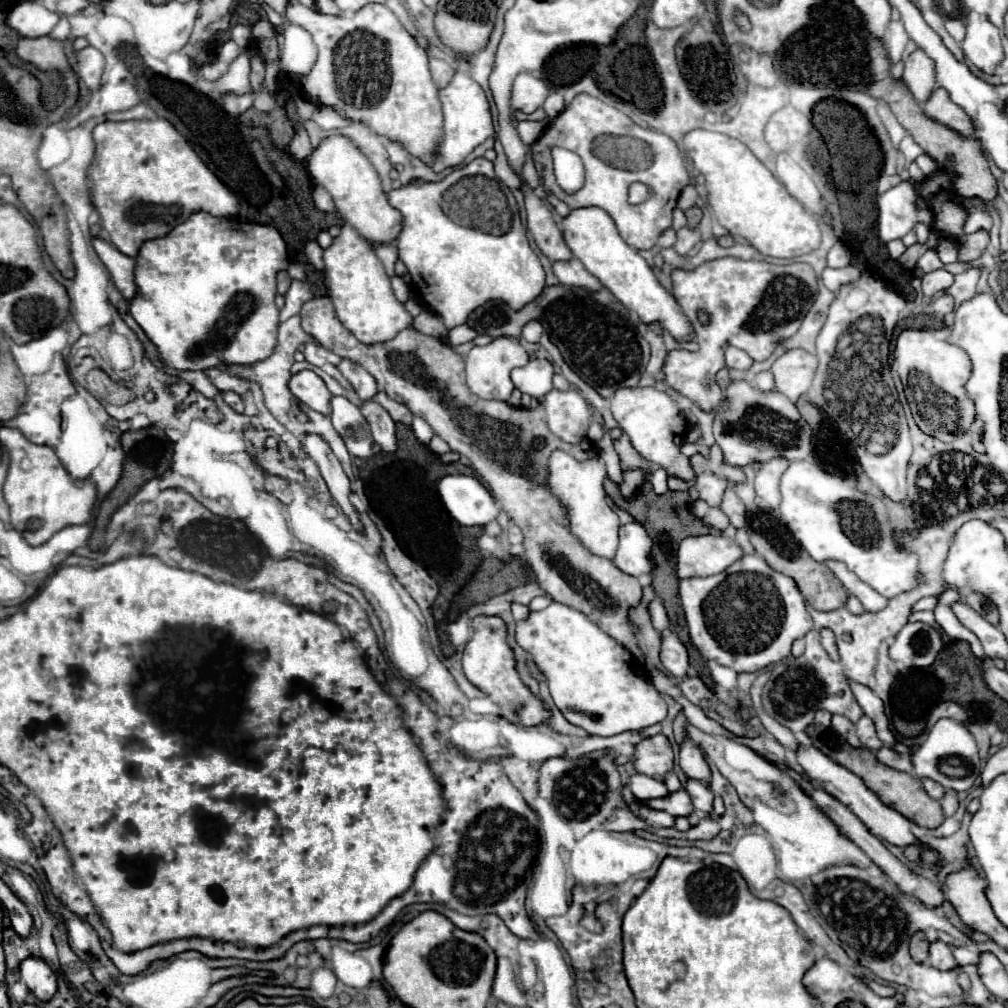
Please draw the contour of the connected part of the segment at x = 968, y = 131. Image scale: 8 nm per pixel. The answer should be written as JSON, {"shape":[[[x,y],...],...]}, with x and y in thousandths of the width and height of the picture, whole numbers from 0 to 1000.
{"shape":[[[931,87],[925,91],[923,99],[919,99],[919,103],[915,105],[917,113],[927,119],[927,121],[933,121],[935,125],[950,131],[952,135],[956,137],[962,137],[964,135],[964,123],[962,123],[962,117],[958,115],[958,111],[954,111],[954,107],[950,107],[940,95],[938,95],[938,89]]]}

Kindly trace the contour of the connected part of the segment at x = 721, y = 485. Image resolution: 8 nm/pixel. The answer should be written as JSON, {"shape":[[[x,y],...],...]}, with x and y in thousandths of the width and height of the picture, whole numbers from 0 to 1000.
{"shape":[[[698,468],[698,470],[694,470],[694,472],[690,474],[690,484],[692,484],[694,494],[696,494],[700,500],[712,504],[714,498],[716,498],[718,488],[720,488],[720,484],[722,484],[722,478],[720,478],[718,474],[712,474],[712,472],[706,470],[706,468]]]}

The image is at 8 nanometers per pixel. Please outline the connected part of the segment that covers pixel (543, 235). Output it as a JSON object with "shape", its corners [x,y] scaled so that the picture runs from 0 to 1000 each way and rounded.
{"shape":[[[526,185],[520,187],[520,194],[522,194],[522,208],[524,208],[524,228],[532,244],[546,260],[565,258],[567,250],[565,246],[562,246],[558,238],[558,230],[550,220],[548,210],[540,204],[540,198],[534,196]]]}

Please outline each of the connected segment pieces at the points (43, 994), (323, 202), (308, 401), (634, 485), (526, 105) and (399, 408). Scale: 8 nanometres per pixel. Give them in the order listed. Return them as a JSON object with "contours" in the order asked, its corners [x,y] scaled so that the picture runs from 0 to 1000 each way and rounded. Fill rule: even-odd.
{"contours":[[[[30,950],[22,954],[20,968],[26,974],[28,982],[36,986],[38,992],[48,994],[56,988],[56,966],[50,962],[50,958],[40,950]]],[[[312,185],[310,188],[310,196],[312,196],[312,202],[315,208],[321,208],[321,210],[329,210],[331,208],[331,200],[329,200],[329,194],[319,187],[319,185]]],[[[300,367],[296,371],[292,371],[286,379],[288,389],[306,405],[317,409],[317,411],[327,411],[327,387],[323,385],[321,377],[310,369],[310,367]]],[[[621,466],[621,468],[619,468],[619,476],[617,476],[617,480],[615,480],[617,492],[619,492],[619,494],[627,494],[627,492],[633,488],[637,476],[639,476],[639,470],[637,470],[635,466]]],[[[524,71],[514,73],[514,79],[508,83],[508,107],[518,109],[522,113],[530,111],[540,103],[544,95],[544,85],[534,77]]],[[[375,389],[375,391],[371,393],[371,397],[389,413],[391,419],[397,419],[397,421],[401,421],[401,423],[407,423],[407,421],[409,421],[409,409],[407,409],[401,401],[395,401],[395,399],[387,397],[381,389]]]]}

